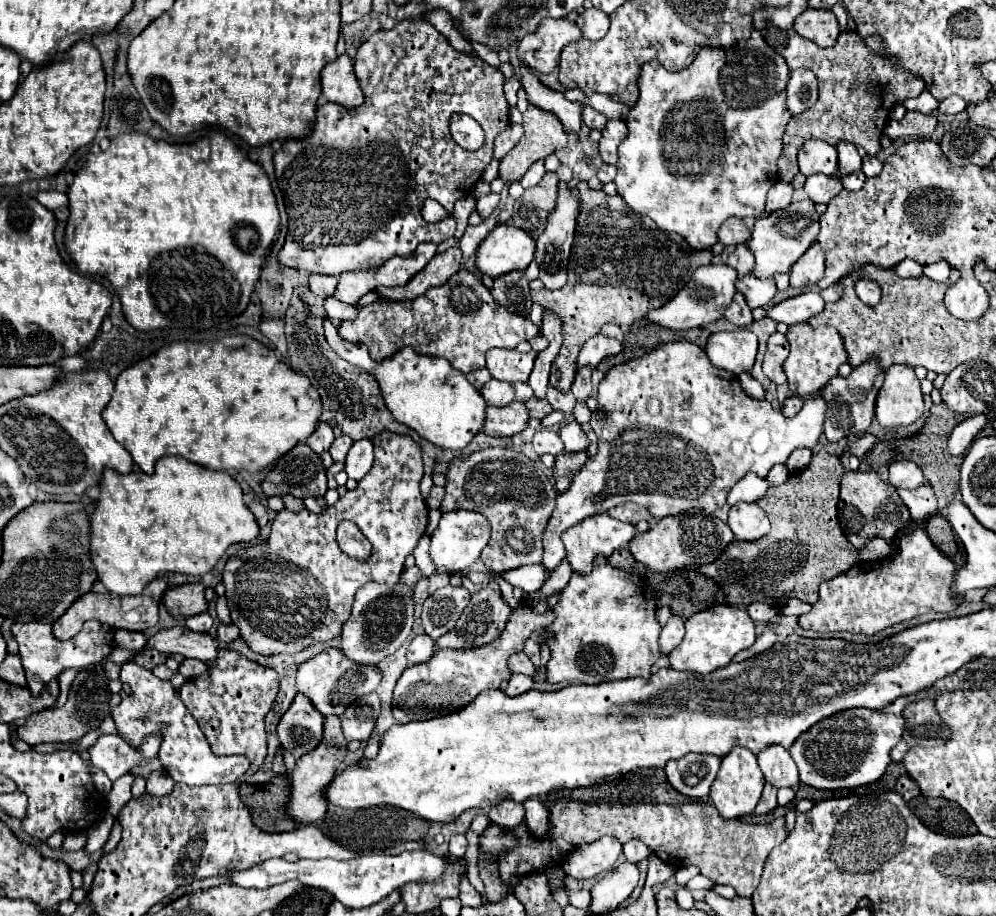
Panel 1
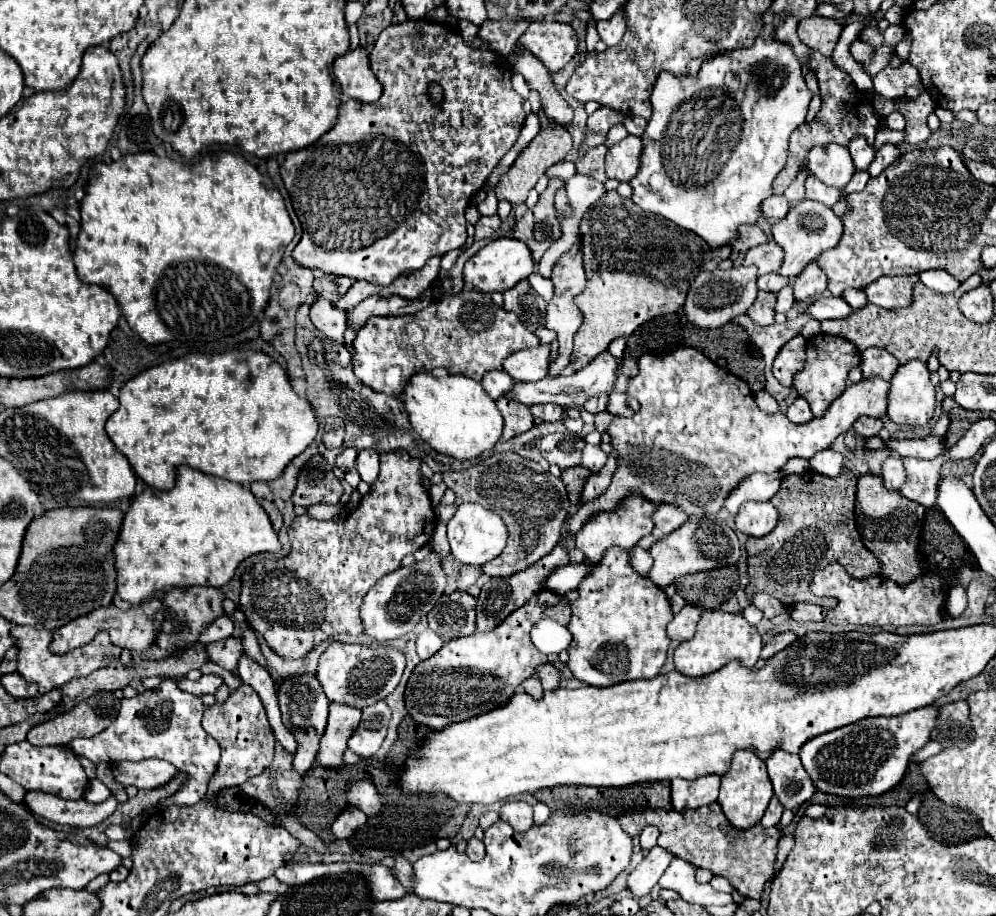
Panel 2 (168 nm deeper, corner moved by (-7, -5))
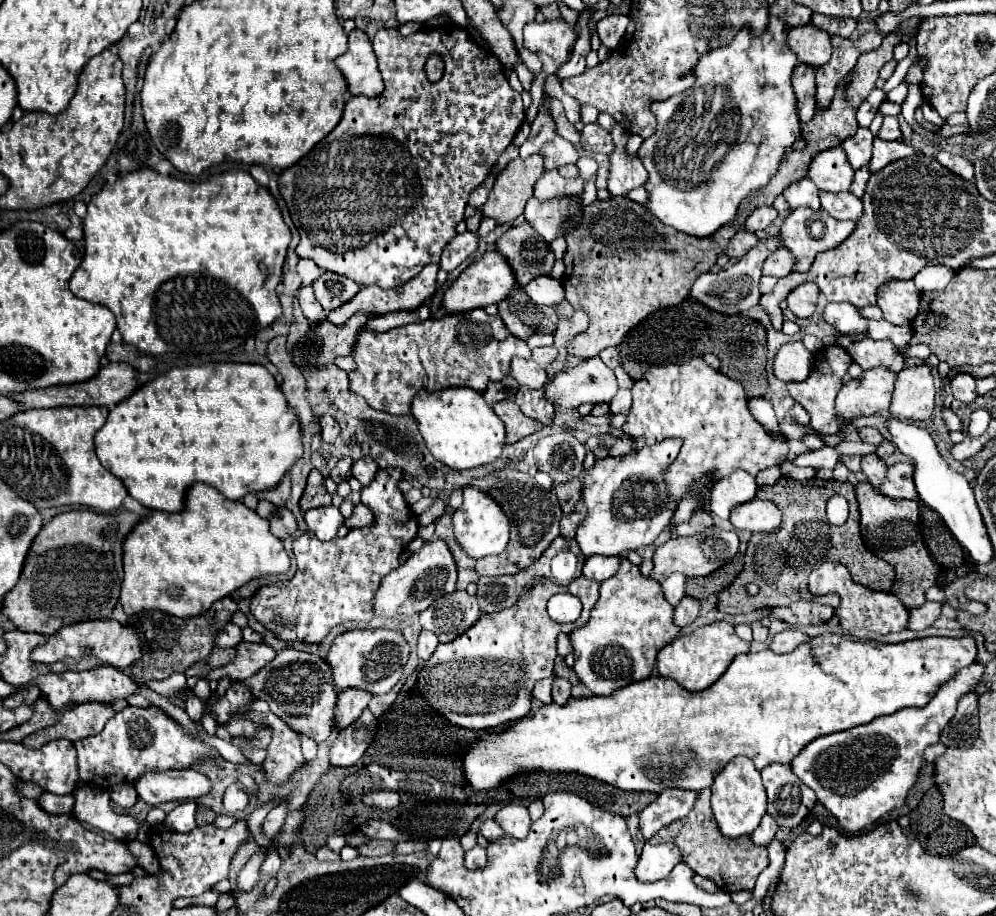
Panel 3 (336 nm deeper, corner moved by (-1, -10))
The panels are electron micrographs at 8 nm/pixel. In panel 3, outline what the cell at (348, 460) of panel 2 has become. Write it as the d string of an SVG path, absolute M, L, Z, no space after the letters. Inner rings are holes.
M342 458L342 460L338 460L338 464L332 468L330 478L332 478L336 484L340 484L342 480L348 478L350 468L352 468L352 458Z

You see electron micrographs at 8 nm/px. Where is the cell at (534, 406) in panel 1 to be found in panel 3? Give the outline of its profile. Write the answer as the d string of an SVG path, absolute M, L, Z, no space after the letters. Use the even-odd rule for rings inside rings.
M520 386L516 394L516 404L522 408L522 412L546 426L554 420L554 406L544 398L544 390L532 390L528 386Z

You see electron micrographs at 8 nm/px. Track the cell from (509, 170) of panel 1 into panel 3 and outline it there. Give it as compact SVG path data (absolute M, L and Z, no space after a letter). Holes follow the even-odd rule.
M534 154L530 158L516 158L512 160L498 176L496 176L496 184L488 196L488 202L482 206L482 218L494 218L498 224L510 224L514 222L518 216L524 214L524 206L528 202L528 198L534 194L534 184L536 180L544 174L542 168L542 158L540 154Z

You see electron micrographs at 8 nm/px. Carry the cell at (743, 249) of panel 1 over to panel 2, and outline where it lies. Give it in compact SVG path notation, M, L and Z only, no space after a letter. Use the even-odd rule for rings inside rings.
M768 241L764 245L748 249L742 265L756 265L758 275L766 275L766 273L776 273L780 269L782 257L784 257L782 249L774 241Z

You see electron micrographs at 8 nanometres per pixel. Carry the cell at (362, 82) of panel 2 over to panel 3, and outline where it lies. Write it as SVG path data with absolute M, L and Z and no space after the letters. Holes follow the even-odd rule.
M354 28L348 38L348 50L336 58L336 66L348 80L350 94L376 98L378 94L382 94L384 82L378 70L376 54L372 50L372 42L364 34L364 30L358 28Z

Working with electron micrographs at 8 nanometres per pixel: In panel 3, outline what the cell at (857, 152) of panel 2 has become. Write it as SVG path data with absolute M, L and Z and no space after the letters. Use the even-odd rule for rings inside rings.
M858 128L858 132L852 138L846 138L842 142L842 148L848 156L848 162L852 164L854 170L862 168L864 164L870 162L872 158L872 132L868 128Z

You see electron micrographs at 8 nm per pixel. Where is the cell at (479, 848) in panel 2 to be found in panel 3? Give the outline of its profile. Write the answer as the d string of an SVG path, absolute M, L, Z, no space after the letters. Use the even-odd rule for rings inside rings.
M482 846L472 848L470 852L466 852L466 860L464 866L468 870L476 870L476 868L484 868L486 866L486 850Z

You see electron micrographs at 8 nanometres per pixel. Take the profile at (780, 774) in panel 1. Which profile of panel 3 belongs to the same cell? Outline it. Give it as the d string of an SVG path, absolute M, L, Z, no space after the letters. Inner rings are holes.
M766 766L762 780L768 792L768 814L778 826L796 828L816 806L816 794L792 774L790 766Z

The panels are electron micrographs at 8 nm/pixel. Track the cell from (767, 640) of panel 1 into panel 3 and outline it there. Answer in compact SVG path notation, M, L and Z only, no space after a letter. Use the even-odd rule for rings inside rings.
M792 628L792 630L784 630L784 632L776 634L774 640L772 640L772 644L770 644L770 648L782 654L782 652L796 650L800 644L806 644L808 640L810 640L808 634L804 634L802 630L794 630Z

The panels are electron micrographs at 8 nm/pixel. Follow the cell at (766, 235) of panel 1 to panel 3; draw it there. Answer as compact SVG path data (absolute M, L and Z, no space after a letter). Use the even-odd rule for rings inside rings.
M796 208L792 210L782 226L780 226L780 236L782 236L782 246L786 246L794 256L796 256L796 272L808 272L816 254L826 252L842 244L856 228L856 222L850 220L836 220L830 214L826 214L822 208L820 210L808 210L808 208Z

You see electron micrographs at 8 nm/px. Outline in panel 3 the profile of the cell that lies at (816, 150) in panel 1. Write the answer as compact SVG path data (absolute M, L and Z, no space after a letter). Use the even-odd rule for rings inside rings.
M830 148L820 152L808 170L808 178L820 188L828 192L844 192L850 190L850 184L854 180L854 168L850 166L844 150Z

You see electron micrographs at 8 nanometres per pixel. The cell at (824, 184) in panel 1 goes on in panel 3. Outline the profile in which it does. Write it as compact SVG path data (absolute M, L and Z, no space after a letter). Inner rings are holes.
M802 178L800 182L788 186L784 190L784 198L786 198L790 210L794 210L798 206L808 206L812 210L818 210L820 208L818 188L816 188L816 184L810 182L810 178Z

